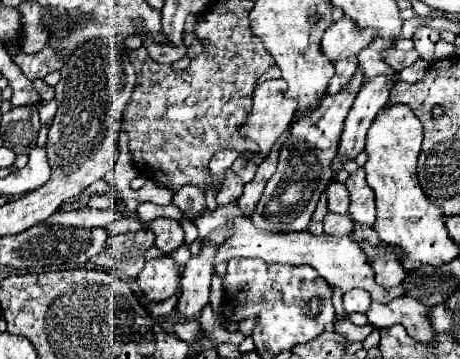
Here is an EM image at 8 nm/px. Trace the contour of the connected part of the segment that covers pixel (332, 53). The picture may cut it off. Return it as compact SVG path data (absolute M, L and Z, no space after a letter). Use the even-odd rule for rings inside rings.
M344 17L336 21L322 37L322 51L328 59L336 61L342 57L358 55L358 51L366 49L366 45L370 45L372 39L372 29L358 29L358 25L350 17Z

